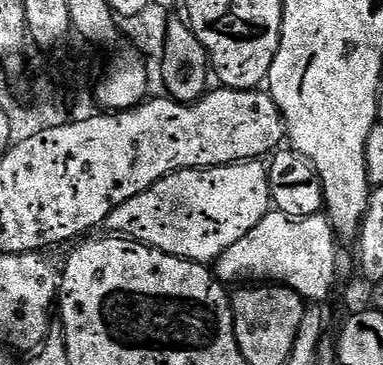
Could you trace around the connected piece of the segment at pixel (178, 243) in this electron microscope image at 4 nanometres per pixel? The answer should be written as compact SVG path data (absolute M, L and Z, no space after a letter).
M241 160L239 164L223 164L217 168L187 168L185 172L175 172L150 186L142 194L122 202L108 215L106 228L111 235L125 240L137 240L151 248L162 250L183 260L197 260L205 266L211 265L238 238L246 238L258 222L267 216L272 204L268 185L268 170L260 160Z

